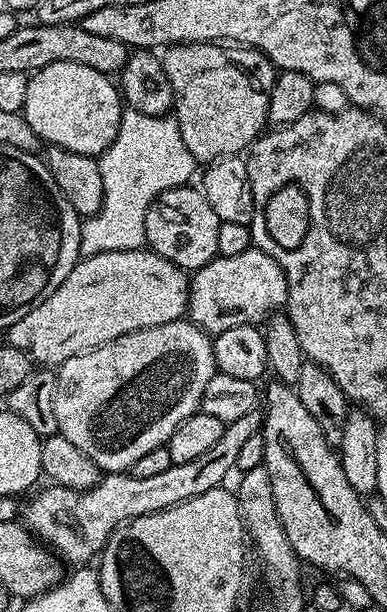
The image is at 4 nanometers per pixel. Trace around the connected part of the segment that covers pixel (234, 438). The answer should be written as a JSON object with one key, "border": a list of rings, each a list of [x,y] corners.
{"border":[[[253,412],[242,416],[242,420],[227,423],[221,438],[214,448],[187,464],[172,464],[166,472],[155,476],[134,476],[131,472],[108,472],[101,477],[98,484],[89,490],[62,488],[51,484],[45,485],[41,494],[31,495],[32,503],[23,507],[22,522],[39,541],[47,544],[65,563],[88,564],[103,550],[108,537],[122,524],[138,516],[162,512],[182,504],[202,492],[210,492],[221,485],[228,473],[236,470],[238,451],[246,439],[261,433],[262,418]]]}

